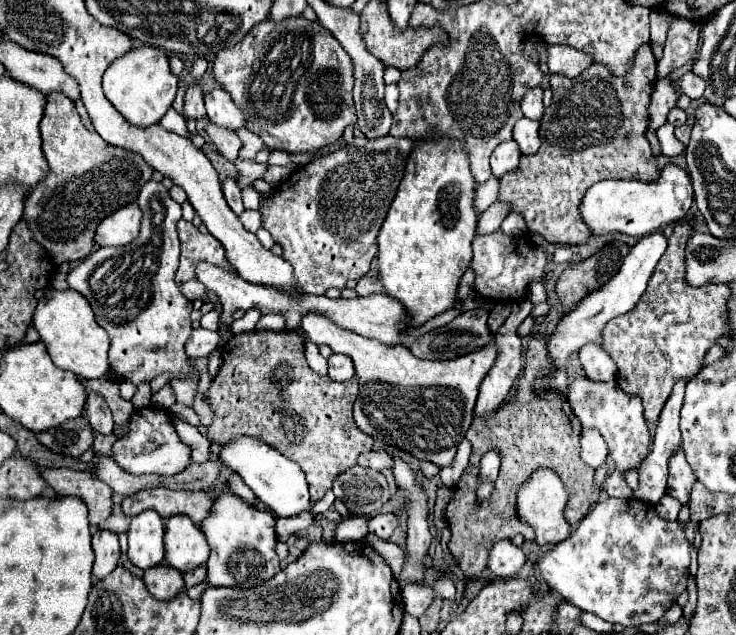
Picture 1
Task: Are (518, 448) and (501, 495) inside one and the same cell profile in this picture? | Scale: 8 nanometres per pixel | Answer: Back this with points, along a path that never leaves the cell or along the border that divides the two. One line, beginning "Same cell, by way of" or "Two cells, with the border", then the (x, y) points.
Same cell, by way of (507, 481)

